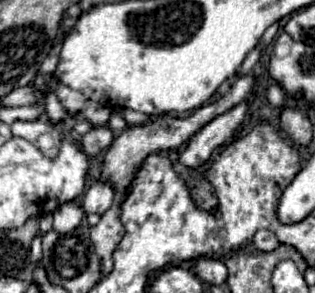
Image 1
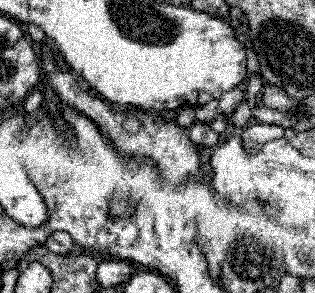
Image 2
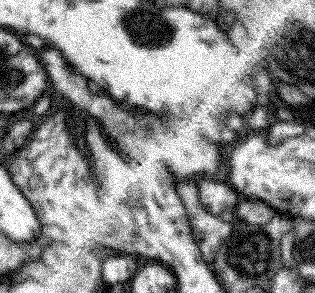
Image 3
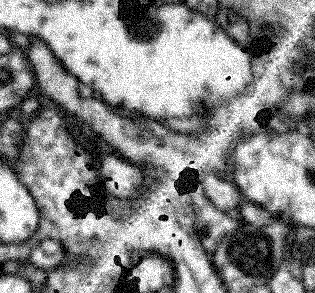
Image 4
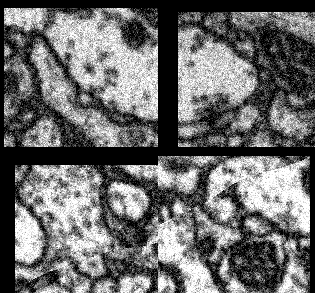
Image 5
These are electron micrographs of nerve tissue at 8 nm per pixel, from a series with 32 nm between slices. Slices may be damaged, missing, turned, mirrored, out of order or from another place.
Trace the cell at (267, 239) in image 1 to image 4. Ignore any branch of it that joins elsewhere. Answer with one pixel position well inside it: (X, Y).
(49, 253)

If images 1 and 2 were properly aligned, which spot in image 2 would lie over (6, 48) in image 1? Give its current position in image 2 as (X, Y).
(297, 45)

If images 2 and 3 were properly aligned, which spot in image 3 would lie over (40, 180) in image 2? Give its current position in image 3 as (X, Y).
(23, 184)

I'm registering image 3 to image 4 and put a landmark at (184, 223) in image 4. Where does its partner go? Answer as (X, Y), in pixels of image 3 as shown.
(182, 232)

